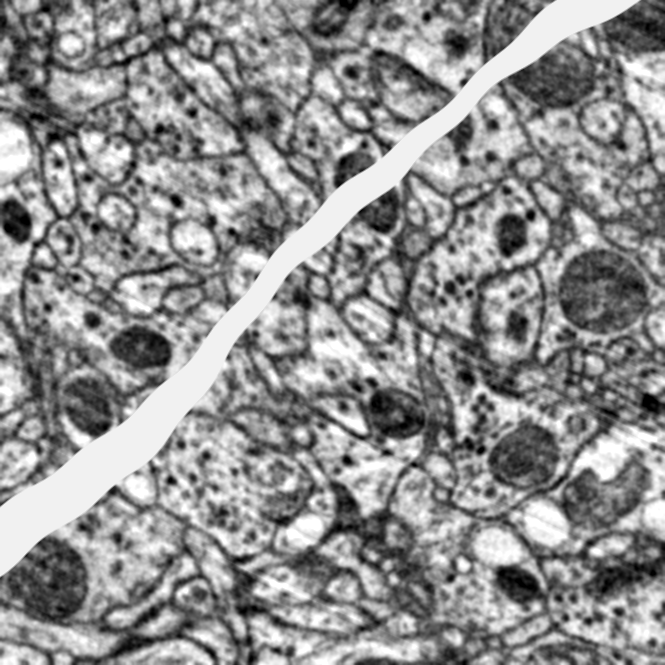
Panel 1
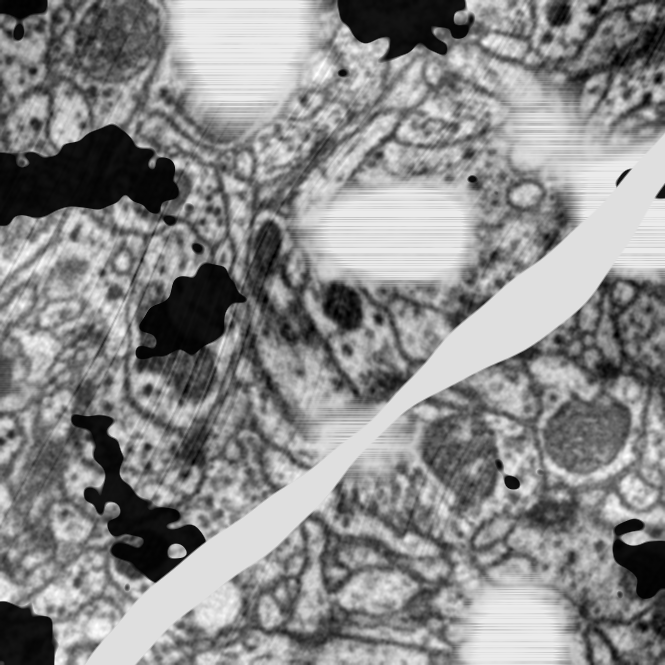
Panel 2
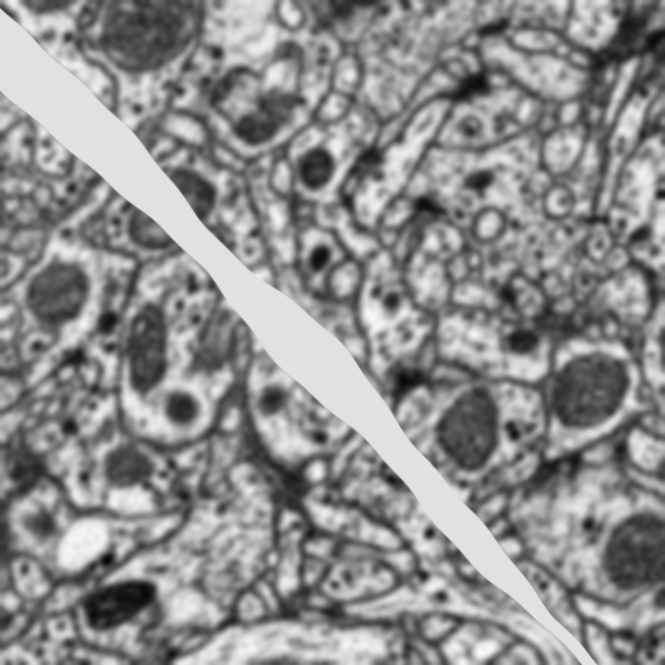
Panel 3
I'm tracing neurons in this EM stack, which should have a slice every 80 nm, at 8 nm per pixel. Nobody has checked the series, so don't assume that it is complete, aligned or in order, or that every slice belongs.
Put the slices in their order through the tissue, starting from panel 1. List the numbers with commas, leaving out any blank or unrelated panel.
1, 3, 2

